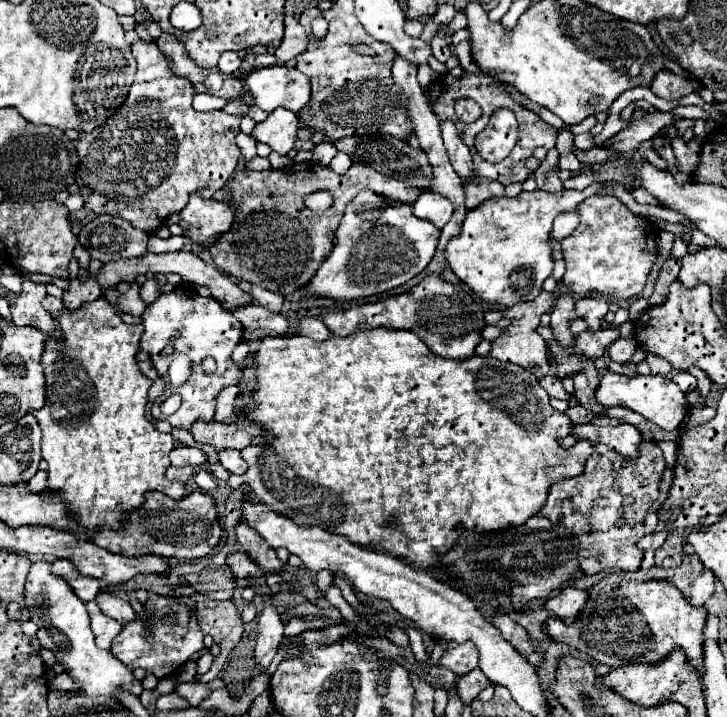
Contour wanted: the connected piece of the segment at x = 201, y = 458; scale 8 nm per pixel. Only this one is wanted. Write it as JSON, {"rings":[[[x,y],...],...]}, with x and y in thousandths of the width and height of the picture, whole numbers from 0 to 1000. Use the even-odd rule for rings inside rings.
{"rings":[[[241,623],[232,632],[232,637],[235,637],[238,651],[257,651],[257,649],[274,651],[274,649],[285,646],[285,632],[271,623]]]}

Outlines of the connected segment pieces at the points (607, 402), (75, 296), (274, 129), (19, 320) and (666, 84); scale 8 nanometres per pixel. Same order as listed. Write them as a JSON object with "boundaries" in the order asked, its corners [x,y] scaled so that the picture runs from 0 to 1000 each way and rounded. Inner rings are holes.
{"boundaries":[[[[835,520],[832,529],[827,529],[824,543],[821,543],[821,559],[829,568],[862,568],[890,587],[901,590],[912,601],[931,601],[934,593],[939,590],[942,579],[948,576],[950,565],[945,559],[945,573],[942,573],[942,548],[915,523],[879,523],[879,526],[860,526],[849,520]]],[[[103,360],[95,368],[96,397],[91,404],[85,420],[89,428],[98,434],[109,430],[114,423],[127,421],[139,413],[139,403],[132,391],[121,399],[107,389],[109,370]]],[[[389,149],[378,152],[362,172],[354,172],[348,191],[359,199],[367,199],[378,213],[395,216],[409,197],[411,163]]],[[[32,389],[32,406],[15,428],[18,450],[26,456],[45,453],[59,462],[67,473],[84,476],[84,459],[78,459],[78,448],[73,448],[73,442],[56,428],[56,417],[62,411],[62,397],[51,397],[40,389]]],[[[915,99],[915,102],[906,102],[901,110],[898,110],[898,119],[895,119],[895,127],[909,135],[909,138],[917,138],[917,141],[928,141],[928,138],[937,138],[953,127],[961,124],[961,113],[948,113],[942,107],[934,107],[923,99]]]]}

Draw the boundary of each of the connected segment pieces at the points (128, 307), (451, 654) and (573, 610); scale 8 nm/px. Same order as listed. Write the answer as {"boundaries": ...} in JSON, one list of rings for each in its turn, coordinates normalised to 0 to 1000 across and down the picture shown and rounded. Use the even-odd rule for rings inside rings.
{"boundaries":[[[[183,395],[180,400],[177,400],[177,406],[175,409],[169,409],[169,411],[164,411],[164,420],[161,420],[161,431],[166,434],[166,437],[180,437],[180,439],[194,439],[197,434],[199,434],[199,423],[194,420],[194,414],[191,414],[191,397],[188,395]]],[[[620,894],[615,905],[612,905],[604,927],[620,933],[629,944],[637,944],[645,936],[651,936],[653,930],[659,930],[656,902],[648,894],[637,897],[637,900],[630,900],[626,894]]],[[[780,819],[774,824],[769,824],[766,833],[752,835],[750,849],[758,852],[763,861],[769,861],[777,869],[788,869],[791,861],[796,861],[802,844],[807,838],[807,827],[791,819]]]]}

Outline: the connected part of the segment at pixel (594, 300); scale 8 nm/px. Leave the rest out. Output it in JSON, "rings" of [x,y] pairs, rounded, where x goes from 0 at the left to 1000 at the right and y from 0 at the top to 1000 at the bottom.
{"rings":[[[807,414],[791,423],[791,437],[807,450],[810,462],[821,462],[829,453],[829,442],[838,434],[838,423],[829,414]]]}

